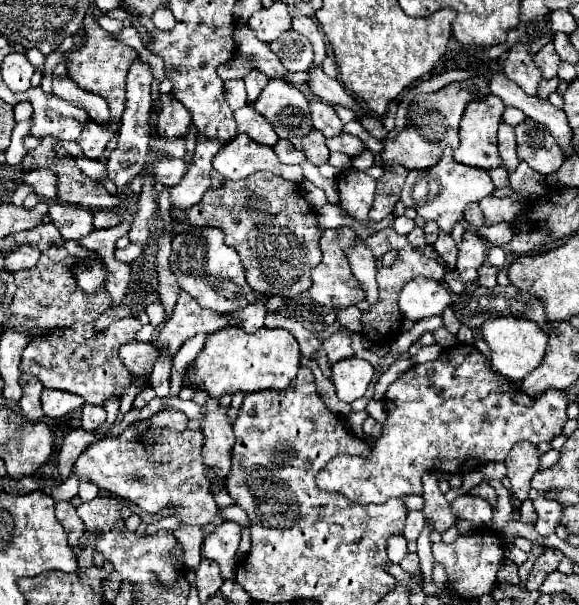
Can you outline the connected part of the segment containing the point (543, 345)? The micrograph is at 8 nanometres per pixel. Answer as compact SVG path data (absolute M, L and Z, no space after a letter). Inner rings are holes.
M512 316L490 318L482 326L482 336L492 350L490 354L492 366L514 384L522 382L524 376L528 376L532 370L536 370L542 364L546 348L548 348L548 338L550 338L550 334L542 330L536 322L524 320L524 318L512 318Z

